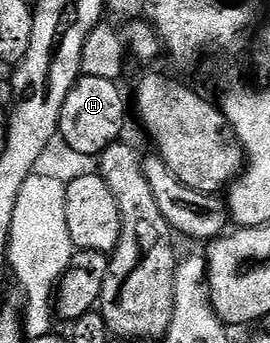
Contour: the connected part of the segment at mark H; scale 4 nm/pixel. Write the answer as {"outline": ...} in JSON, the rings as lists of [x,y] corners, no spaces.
{"outline":[[[80,76],[71,87],[63,103],[61,118],[57,124],[59,136],[66,141],[72,151],[80,155],[100,158],[101,152],[122,140],[125,129],[125,97],[121,94],[120,84],[111,79],[95,79]]]}

